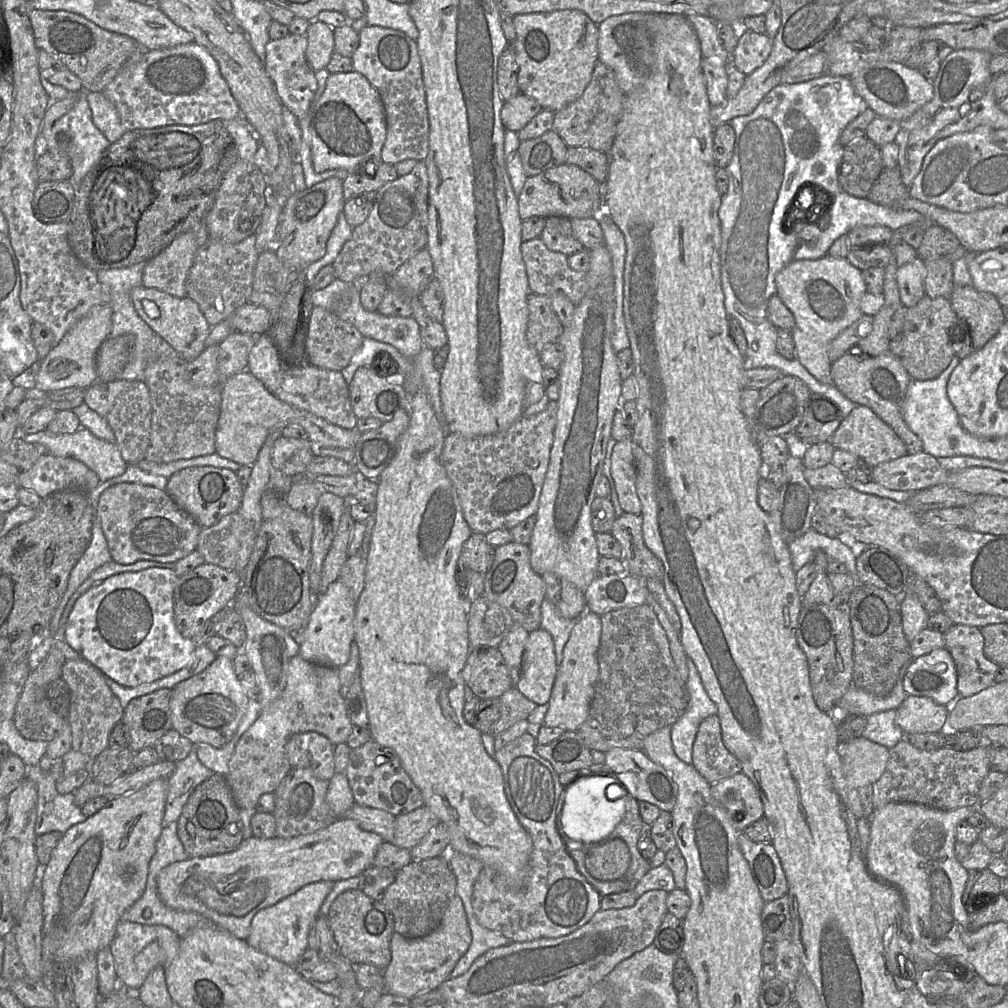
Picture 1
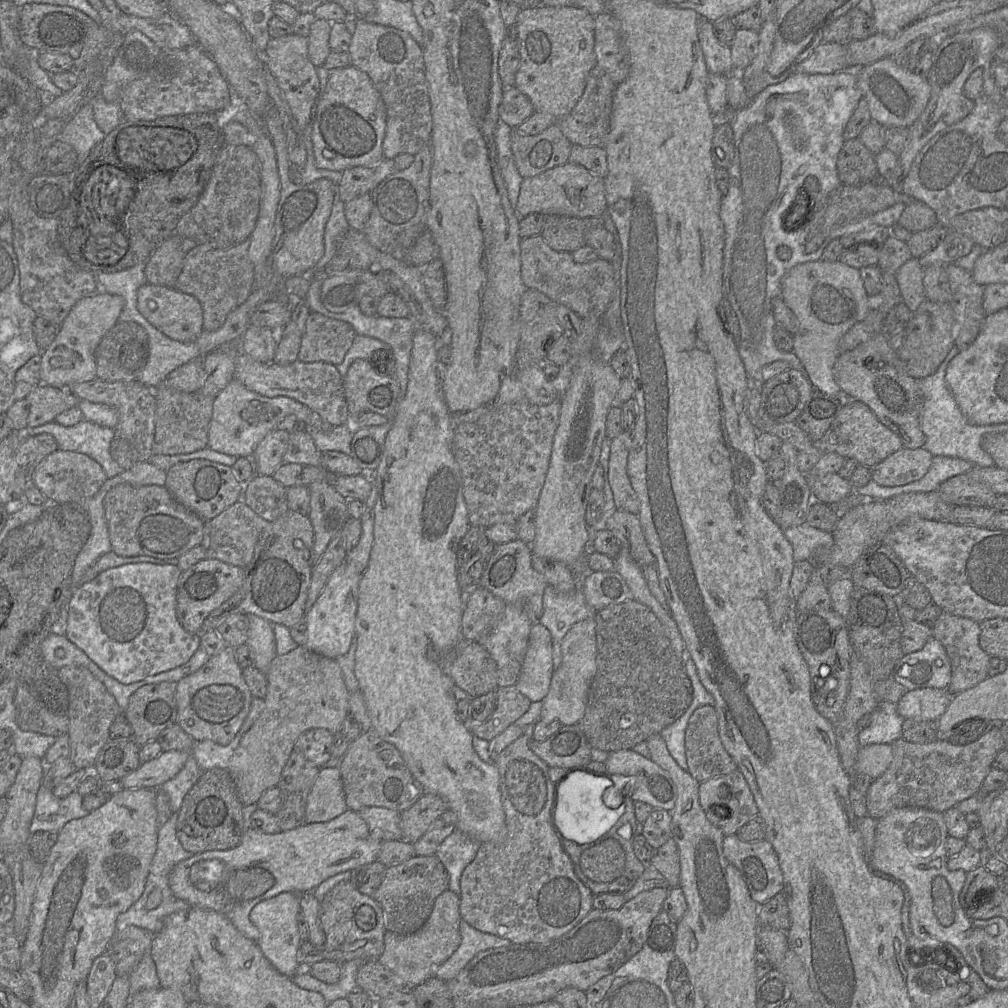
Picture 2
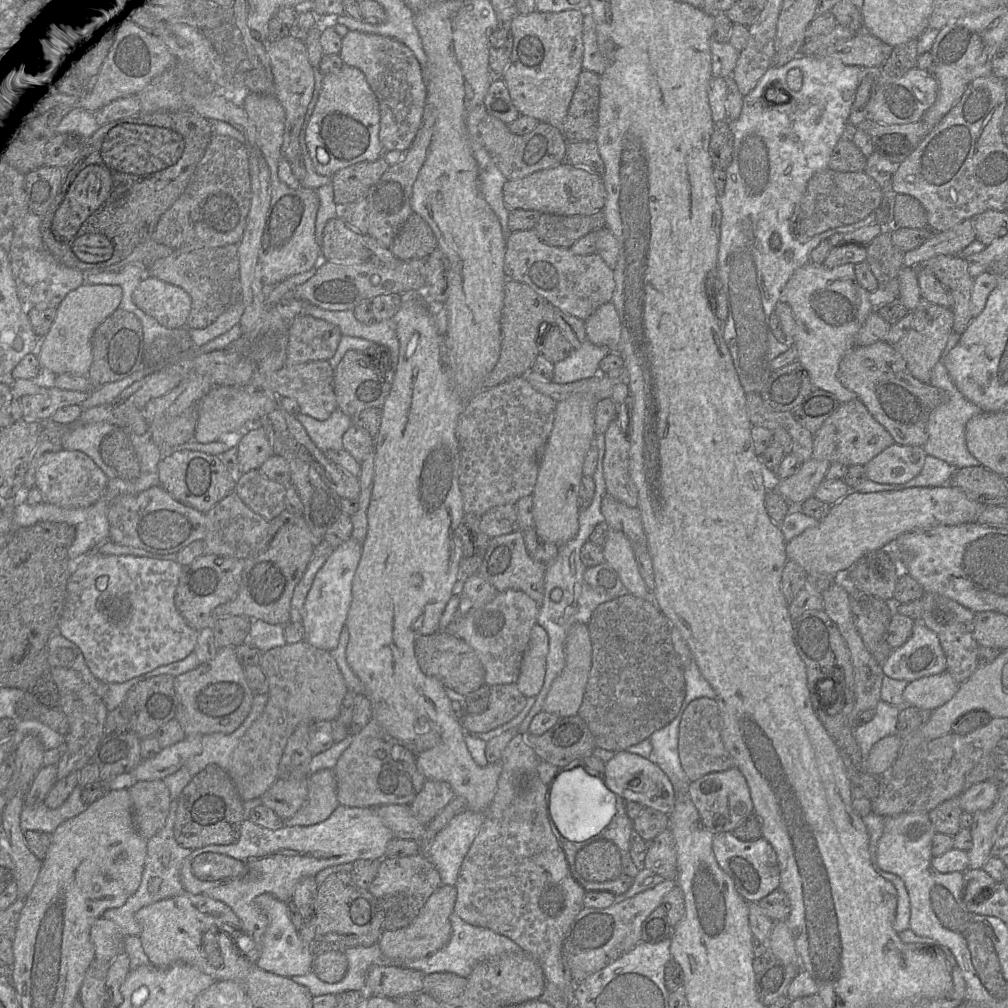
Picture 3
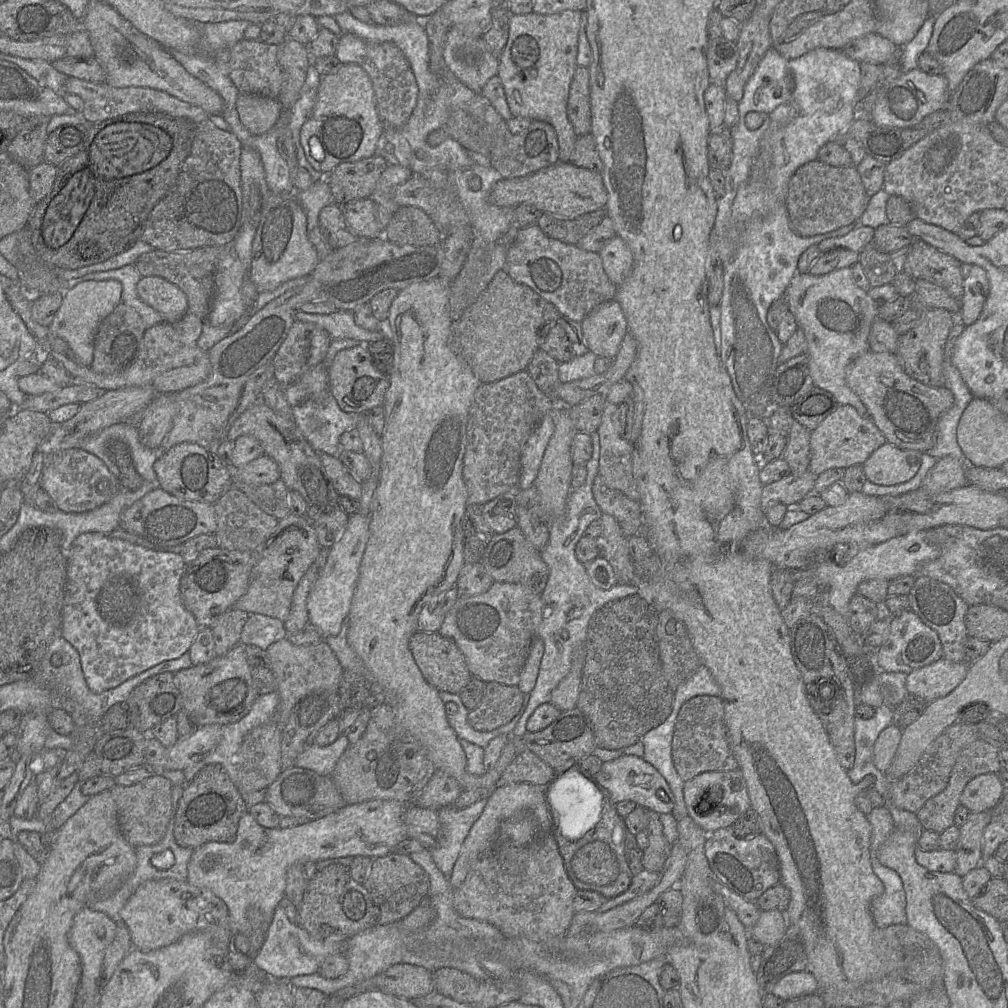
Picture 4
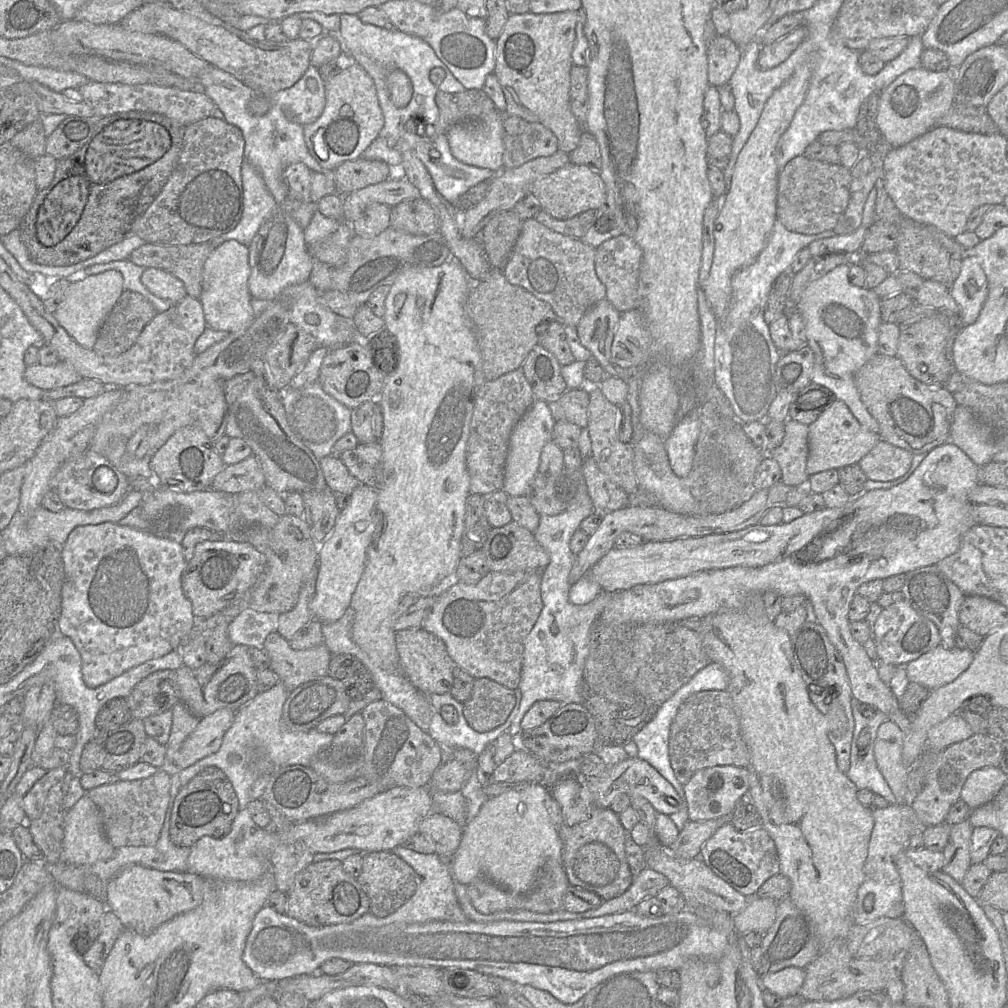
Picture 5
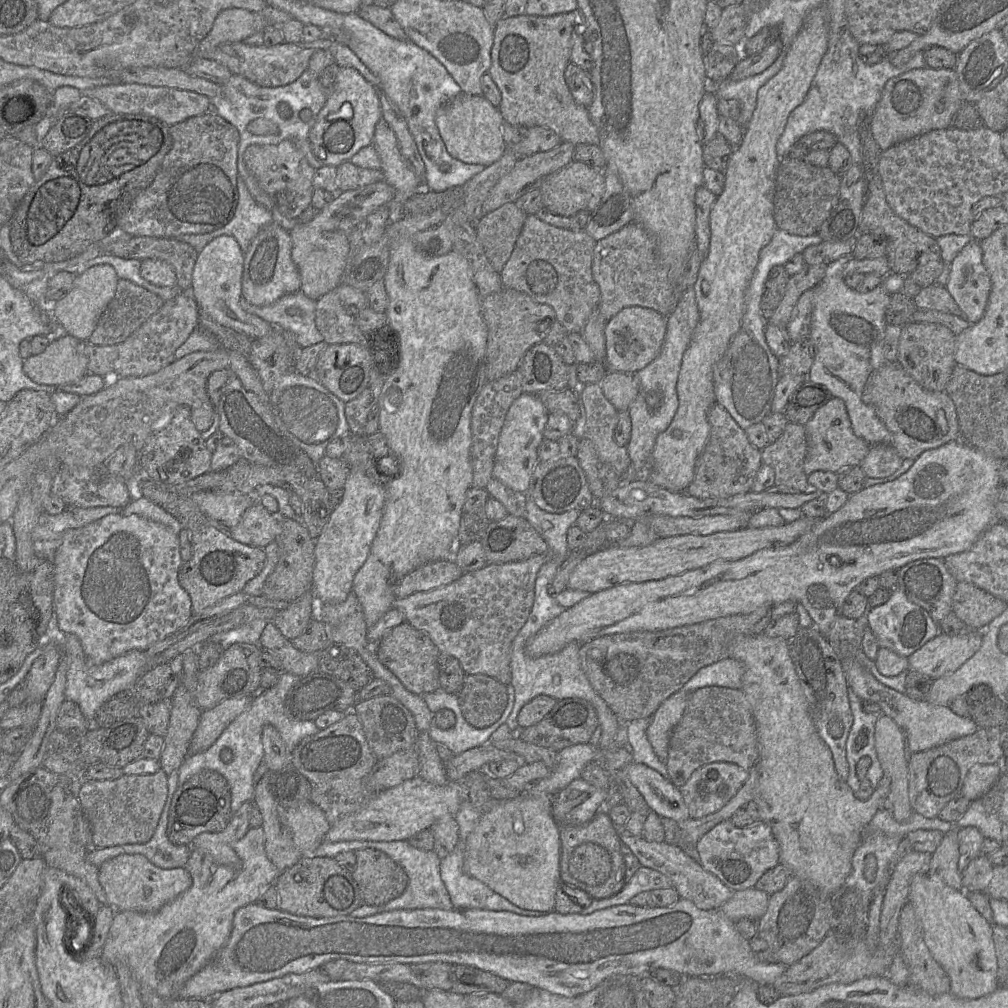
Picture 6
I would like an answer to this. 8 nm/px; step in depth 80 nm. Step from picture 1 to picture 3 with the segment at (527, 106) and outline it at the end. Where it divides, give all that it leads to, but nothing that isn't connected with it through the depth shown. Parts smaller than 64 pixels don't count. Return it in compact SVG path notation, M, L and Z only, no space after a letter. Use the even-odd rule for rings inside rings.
M502 77L495 78L490 84L484 105L492 116L507 125L521 116L511 100L509 90Z

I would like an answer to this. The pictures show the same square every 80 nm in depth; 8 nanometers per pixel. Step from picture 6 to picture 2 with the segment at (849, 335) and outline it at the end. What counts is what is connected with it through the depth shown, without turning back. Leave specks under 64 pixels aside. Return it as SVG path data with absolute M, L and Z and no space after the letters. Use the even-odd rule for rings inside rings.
M838 260L808 261L790 269L782 279L781 295L794 313L798 327L793 337L793 351L802 363L815 390L835 397L845 397L834 378L833 369L839 342L846 332L862 321L870 311L859 269Z

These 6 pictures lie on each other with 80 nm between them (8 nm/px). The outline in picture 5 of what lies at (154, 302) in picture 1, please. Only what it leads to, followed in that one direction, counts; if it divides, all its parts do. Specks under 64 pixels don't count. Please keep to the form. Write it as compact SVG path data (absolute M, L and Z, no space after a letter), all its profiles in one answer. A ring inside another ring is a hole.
M158 268L144 269L141 282L152 294L172 304L187 295L183 283L178 278Z

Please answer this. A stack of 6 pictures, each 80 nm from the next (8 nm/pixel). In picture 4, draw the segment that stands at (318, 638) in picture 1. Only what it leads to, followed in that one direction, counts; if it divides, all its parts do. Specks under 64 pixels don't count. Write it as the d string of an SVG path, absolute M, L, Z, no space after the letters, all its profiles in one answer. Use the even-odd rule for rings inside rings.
M355 512L337 542L329 548L325 566L316 580L307 600L309 622L315 625L323 637L336 636L348 617L352 598L359 577L359 568L369 538L369 516Z

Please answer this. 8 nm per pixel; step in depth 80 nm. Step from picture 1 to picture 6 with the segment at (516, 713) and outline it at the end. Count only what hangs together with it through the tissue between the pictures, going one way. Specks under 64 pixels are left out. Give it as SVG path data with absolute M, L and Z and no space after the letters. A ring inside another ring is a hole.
M482 674L466 675L457 697L464 718L478 729L497 722L508 703L506 686Z

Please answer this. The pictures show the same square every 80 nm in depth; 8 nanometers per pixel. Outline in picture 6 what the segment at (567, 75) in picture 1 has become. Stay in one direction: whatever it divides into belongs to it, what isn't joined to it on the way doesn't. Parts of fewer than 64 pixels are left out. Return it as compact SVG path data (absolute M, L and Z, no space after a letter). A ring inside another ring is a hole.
M578 12L553 16L524 14L515 17L503 17L494 26L491 66L488 74L501 92L501 103L498 109L505 123L527 128L546 127L557 133L562 141L570 142L575 146L583 144L599 145L599 133L590 118L589 109L574 100L565 80L565 69L571 62L573 30L578 20Z

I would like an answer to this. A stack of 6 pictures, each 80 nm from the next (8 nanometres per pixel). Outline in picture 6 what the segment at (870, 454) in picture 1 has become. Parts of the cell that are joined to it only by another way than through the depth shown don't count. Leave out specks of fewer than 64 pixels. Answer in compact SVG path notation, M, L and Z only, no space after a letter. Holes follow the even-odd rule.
M832 397L816 410L804 427L807 439L807 454L804 461L806 475L815 471L839 473L844 469L859 466L871 447L854 434L845 403L841 398Z

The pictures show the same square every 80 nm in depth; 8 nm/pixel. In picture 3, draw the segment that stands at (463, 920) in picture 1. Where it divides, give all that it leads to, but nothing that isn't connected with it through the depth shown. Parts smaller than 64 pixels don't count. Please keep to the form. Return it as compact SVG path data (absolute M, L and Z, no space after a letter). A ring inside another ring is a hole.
M441 885L429 897L417 917L407 927L383 932L378 942L383 955L393 962L409 964L442 949L451 937L450 916L454 912L456 897L455 886Z

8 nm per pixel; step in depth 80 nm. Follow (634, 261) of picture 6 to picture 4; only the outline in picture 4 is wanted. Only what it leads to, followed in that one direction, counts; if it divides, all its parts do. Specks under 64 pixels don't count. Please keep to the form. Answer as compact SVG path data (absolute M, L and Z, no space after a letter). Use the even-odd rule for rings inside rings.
M616 235L602 247L598 254L610 281L616 287L620 286L633 268L633 255L629 246L621 237Z

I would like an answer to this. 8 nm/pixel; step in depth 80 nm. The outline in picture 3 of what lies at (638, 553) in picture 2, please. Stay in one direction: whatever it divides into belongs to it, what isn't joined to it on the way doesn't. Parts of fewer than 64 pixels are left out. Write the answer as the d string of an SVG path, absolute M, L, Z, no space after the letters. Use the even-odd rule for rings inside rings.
M607 493L602 498L601 511L608 527L621 531L630 540L635 551L648 551L638 507L629 507Z

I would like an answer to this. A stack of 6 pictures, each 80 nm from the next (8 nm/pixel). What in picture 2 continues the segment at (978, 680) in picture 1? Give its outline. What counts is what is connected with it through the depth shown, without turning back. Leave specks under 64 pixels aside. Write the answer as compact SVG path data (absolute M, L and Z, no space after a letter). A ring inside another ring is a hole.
M943 611L932 630L944 646L951 663L951 682L948 689L953 694L973 688L989 676L991 656L980 646L981 628L978 622Z

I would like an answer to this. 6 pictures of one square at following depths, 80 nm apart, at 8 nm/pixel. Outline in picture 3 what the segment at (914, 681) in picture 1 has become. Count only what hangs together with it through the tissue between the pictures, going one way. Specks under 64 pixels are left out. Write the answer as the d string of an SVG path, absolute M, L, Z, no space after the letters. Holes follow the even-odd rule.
M915 621L909 639L901 647L892 650L887 660L881 665L881 668L885 676L911 682L945 672L947 670L947 663L937 634L926 627L921 621Z

